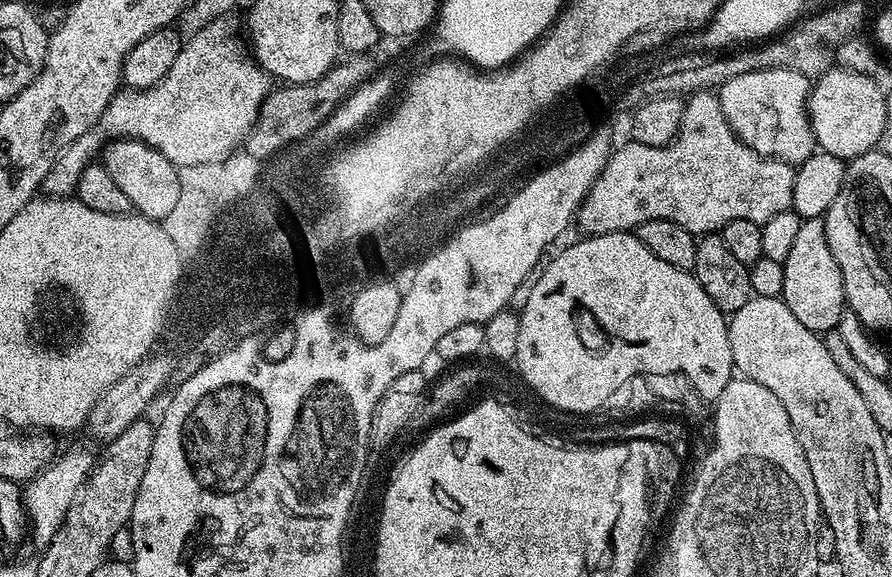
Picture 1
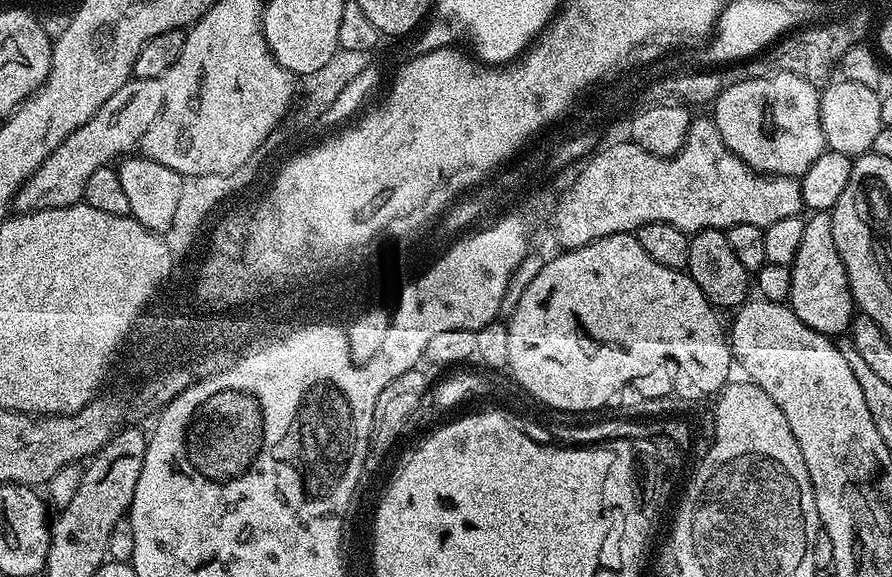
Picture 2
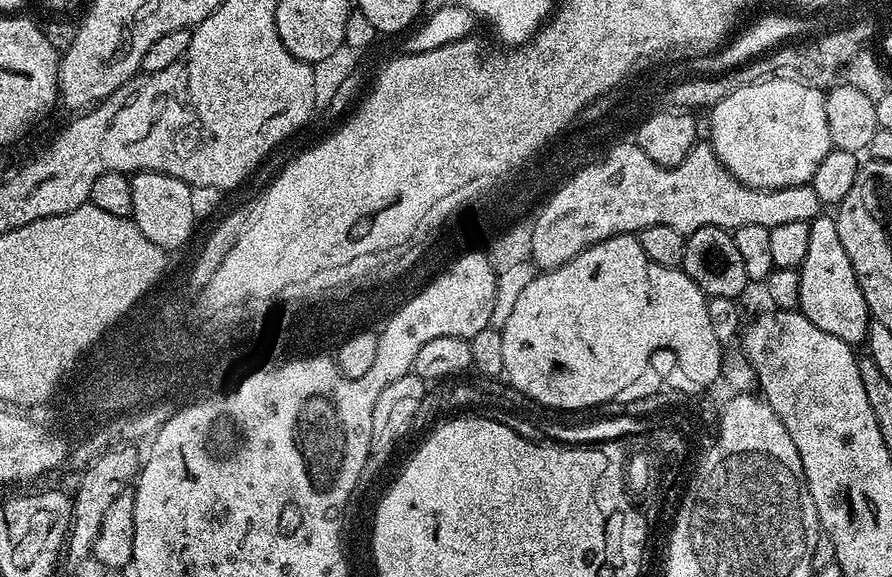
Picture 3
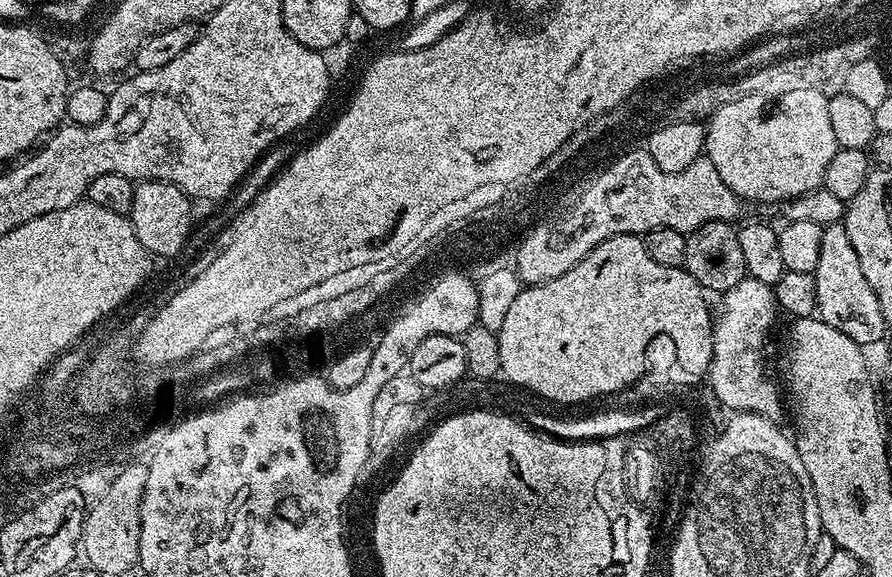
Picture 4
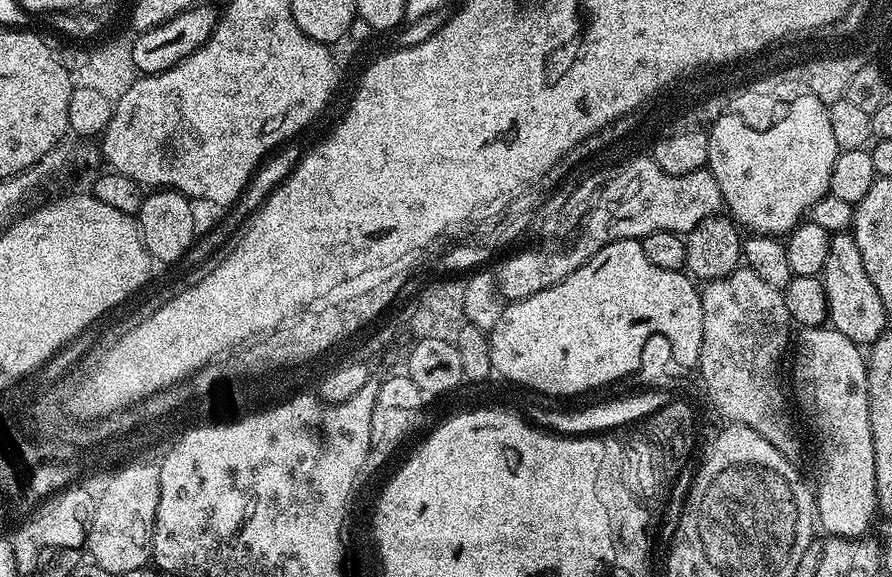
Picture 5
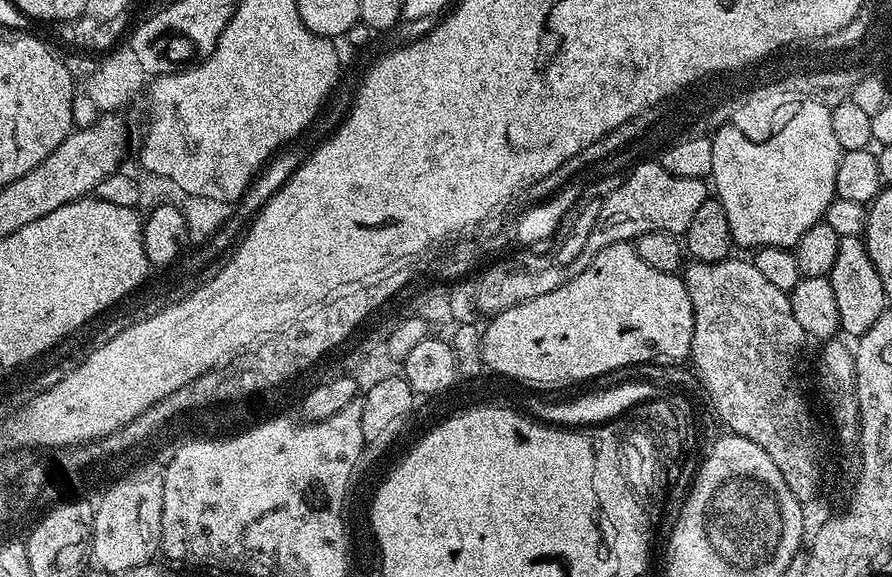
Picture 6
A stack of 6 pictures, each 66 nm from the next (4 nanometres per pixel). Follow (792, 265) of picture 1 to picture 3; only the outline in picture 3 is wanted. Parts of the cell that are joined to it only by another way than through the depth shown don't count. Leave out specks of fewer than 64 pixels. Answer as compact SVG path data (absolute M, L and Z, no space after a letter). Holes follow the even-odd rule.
M821 214L810 224L810 247L806 250L806 258L798 271L799 311L810 318L818 330L826 330L826 334L834 334L834 338L842 338L842 342L847 344L863 345L868 338L870 313L862 294L862 286L858 284L858 274L854 274L850 254L846 254L846 249L838 238L835 215Z

